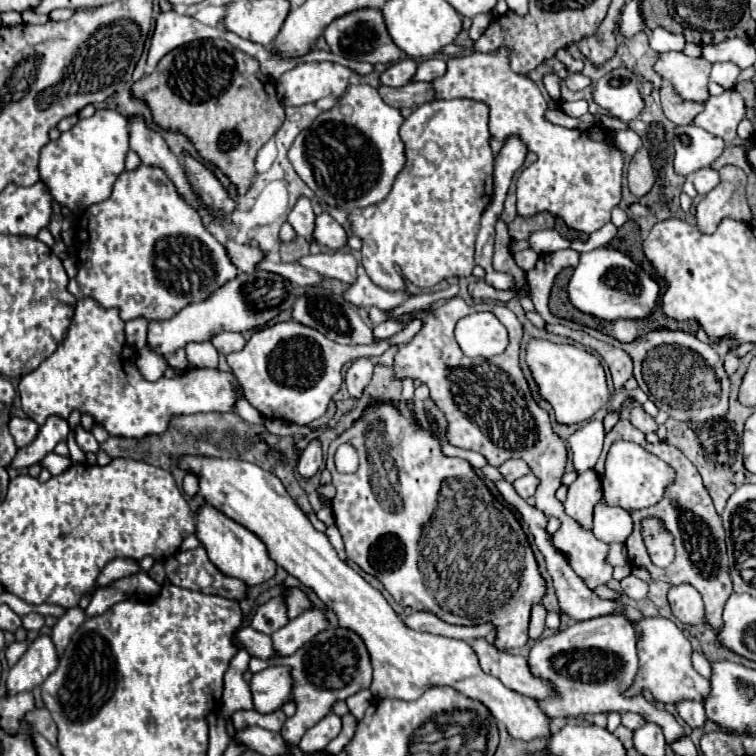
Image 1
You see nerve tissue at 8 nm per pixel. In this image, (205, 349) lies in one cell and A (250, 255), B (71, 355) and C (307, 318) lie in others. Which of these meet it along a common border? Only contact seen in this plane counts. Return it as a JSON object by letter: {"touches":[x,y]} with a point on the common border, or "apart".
{"A":"apart","B":{"touches":[204,367]},"C":"apart"}

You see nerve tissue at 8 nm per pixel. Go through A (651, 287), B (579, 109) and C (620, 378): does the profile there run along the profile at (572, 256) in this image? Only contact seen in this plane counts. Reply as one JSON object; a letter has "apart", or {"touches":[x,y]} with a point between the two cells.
{"A":{"touches":[578,262]},"B":"apart","C":{"touches":[563,323]}}

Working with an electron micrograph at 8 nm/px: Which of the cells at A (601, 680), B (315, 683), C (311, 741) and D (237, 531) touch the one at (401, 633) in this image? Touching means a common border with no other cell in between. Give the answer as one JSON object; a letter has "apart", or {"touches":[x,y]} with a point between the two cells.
{"A":{"touches":[543,710]},"B":{"touches":[367,650]},"C":"apart","D":{"touches":[245,528]}}

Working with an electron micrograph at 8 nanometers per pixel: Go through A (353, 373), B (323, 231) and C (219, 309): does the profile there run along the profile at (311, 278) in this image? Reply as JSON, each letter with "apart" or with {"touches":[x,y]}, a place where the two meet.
{"A":"apart","B":"apart","C":{"touches":[282,276]}}

